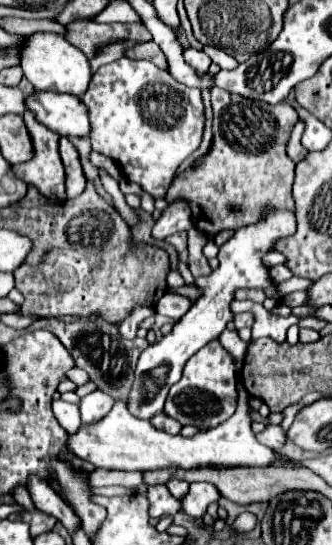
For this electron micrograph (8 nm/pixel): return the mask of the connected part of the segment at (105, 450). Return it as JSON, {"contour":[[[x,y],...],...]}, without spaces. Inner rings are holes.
{"contour":[[[246,391],[238,397],[236,413],[222,425],[196,433],[194,437],[170,435],[152,427],[148,419],[138,419],[128,413],[124,403],[114,403],[112,411],[94,425],[80,427],[78,433],[70,435],[68,449],[90,461],[94,467],[124,469],[124,471],[148,471],[148,469],[198,469],[198,467],[272,467],[276,463],[290,461],[282,453],[264,447],[256,441],[250,429],[250,415],[246,403]]]}

